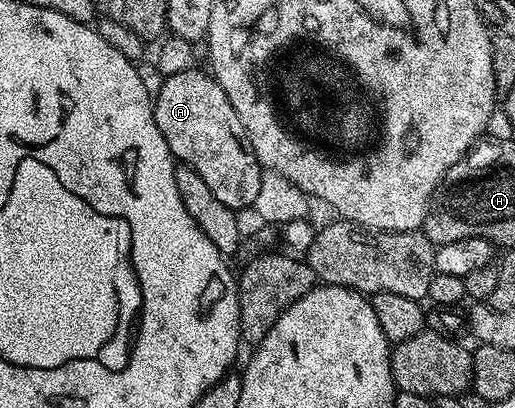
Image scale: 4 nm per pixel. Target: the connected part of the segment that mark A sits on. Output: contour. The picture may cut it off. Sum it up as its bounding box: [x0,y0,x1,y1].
[153,70,264,209]

